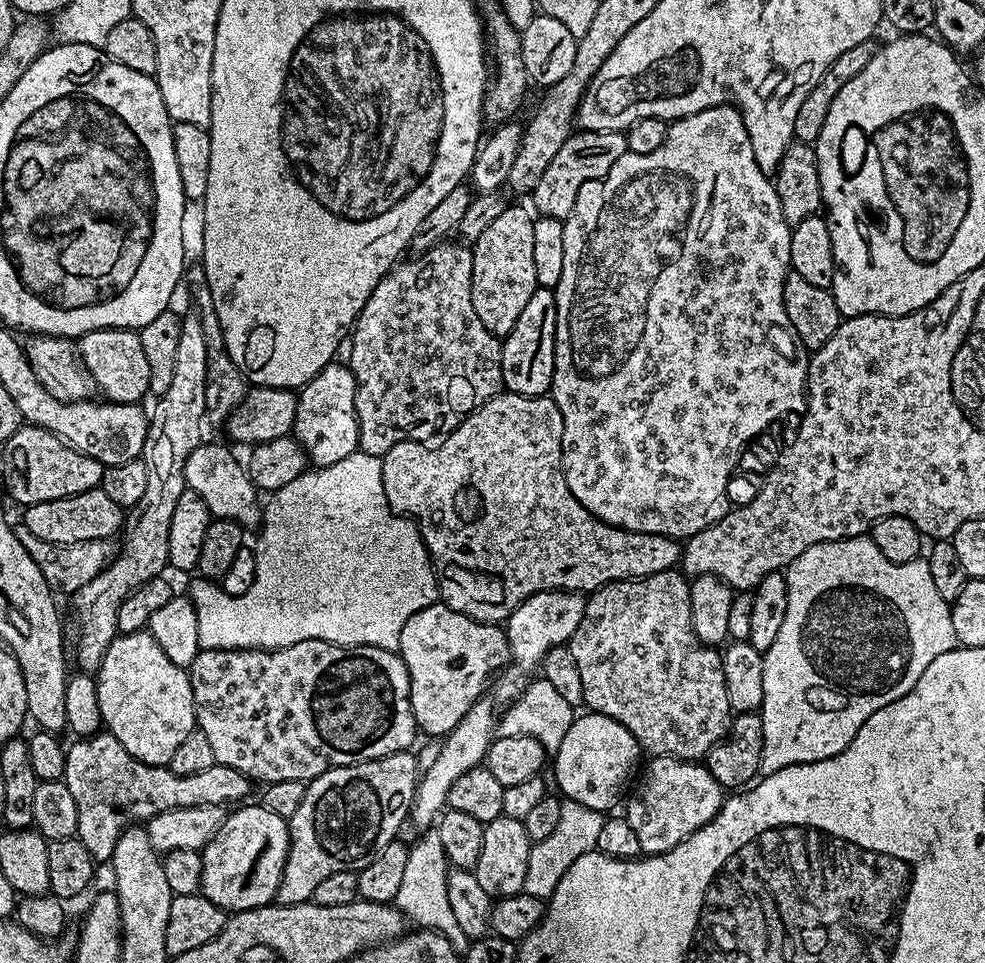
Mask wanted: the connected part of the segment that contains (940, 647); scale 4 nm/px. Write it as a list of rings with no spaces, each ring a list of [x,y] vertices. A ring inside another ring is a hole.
[[[867,535],[854,536],[851,540],[835,540],[818,546],[810,546],[806,554],[802,554],[793,564],[786,569],[788,578],[788,601],[786,602],[786,618],[782,621],[782,627],[778,630],[778,638],[774,638],[774,646],[763,652],[764,665],[762,666],[762,702],[758,709],[762,718],[762,762],[761,773],[777,772],[786,766],[795,764],[809,764],[810,762],[822,762],[826,758],[834,758],[834,754],[842,754],[850,742],[862,730],[866,718],[882,710],[882,706],[890,706],[902,694],[906,694],[922,678],[922,670],[938,658],[938,654],[946,654],[952,648],[957,647],[954,634],[954,622],[952,621],[952,609],[949,601],[938,594],[937,588],[930,575],[930,566],[927,559],[917,558],[910,562],[895,564],[874,546],[874,542]]]

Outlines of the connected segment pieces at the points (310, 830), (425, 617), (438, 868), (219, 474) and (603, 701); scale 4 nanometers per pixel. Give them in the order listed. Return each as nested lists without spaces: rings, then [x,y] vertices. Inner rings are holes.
[[[408,750],[396,752],[393,756],[384,756],[381,760],[367,760],[361,764],[331,768],[318,779],[311,781],[306,790],[306,798],[302,798],[302,806],[294,810],[291,820],[288,821],[288,857],[276,891],[275,903],[309,903],[314,889],[329,874],[338,874],[338,870],[357,873],[361,868],[370,866],[370,862],[380,853],[382,846],[397,839],[399,832],[396,831],[409,819],[417,783],[418,760]]]
[[[443,602],[426,606],[408,619],[406,626],[402,626],[398,654],[404,660],[410,678],[410,706],[416,727],[428,738],[443,738],[452,732],[454,726],[462,722],[470,706],[474,706],[474,702],[484,695],[490,677],[499,673],[510,660],[508,634],[499,623],[475,620],[458,610],[450,610]]]
[[[435,828],[425,829],[419,836],[421,837],[409,847],[405,876],[392,902],[411,923],[416,922],[417,927],[432,929],[451,940],[463,939],[462,929],[458,927],[454,913],[450,910],[450,902],[447,900],[446,882],[450,865],[445,858],[442,841]]]
[[[202,442],[186,458],[184,482],[187,491],[198,494],[202,502],[206,502],[208,512],[217,520],[233,520],[245,530],[255,529],[262,520],[262,500],[258,489],[248,477],[245,465],[236,461],[236,456],[227,448],[229,445],[208,444]]]
[[[673,570],[643,576],[641,580],[616,580],[613,584],[603,584],[585,599],[582,622],[578,622],[578,630],[574,630],[572,639],[566,647],[570,654],[574,654],[574,662],[578,665],[578,674],[582,678],[582,694],[584,704],[592,712],[608,715],[621,723],[630,734],[640,743],[641,749],[649,757],[669,756],[670,758],[700,762],[707,757],[709,750],[730,730],[732,725],[733,710],[730,698],[726,698],[726,678],[724,667],[720,661],[721,653],[715,647],[701,642],[694,634],[694,626],[690,622],[690,580],[683,571]]]

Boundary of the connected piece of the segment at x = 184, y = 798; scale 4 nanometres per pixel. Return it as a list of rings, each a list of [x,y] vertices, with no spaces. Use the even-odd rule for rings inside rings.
[[[100,730],[93,736],[85,736],[72,740],[66,748],[66,770],[64,771],[64,785],[70,790],[74,803],[78,805],[78,826],[75,837],[90,850],[93,860],[97,862],[111,861],[114,846],[124,829],[137,822],[147,822],[152,817],[162,814],[166,810],[175,808],[189,808],[190,806],[236,806],[249,799],[248,791],[254,788],[253,781],[243,776],[225,764],[210,766],[210,770],[201,770],[199,774],[174,774],[167,766],[147,764],[134,758],[107,730]]]

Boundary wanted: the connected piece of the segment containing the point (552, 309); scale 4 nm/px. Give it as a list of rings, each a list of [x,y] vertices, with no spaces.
[[[537,287],[536,292],[526,302],[518,322],[514,322],[514,330],[503,337],[500,349],[502,362],[502,378],[504,388],[519,396],[546,396],[551,393],[554,378],[554,346],[556,345],[556,294],[551,288]]]

